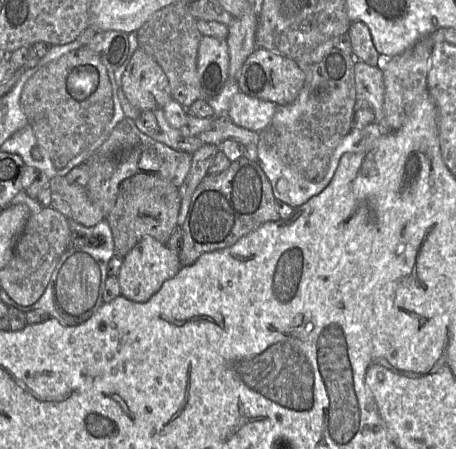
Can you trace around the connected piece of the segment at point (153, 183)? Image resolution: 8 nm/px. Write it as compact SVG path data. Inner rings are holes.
M137 174L124 180L114 207L105 218L112 231L115 256L124 258L145 236L166 244L178 227L180 207L179 188L160 176Z

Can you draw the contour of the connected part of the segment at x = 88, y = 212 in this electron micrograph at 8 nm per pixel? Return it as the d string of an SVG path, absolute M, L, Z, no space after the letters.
M55 176L50 180L51 207L68 220L85 227L93 227L104 220L102 210L88 197L86 187L70 184L64 176Z

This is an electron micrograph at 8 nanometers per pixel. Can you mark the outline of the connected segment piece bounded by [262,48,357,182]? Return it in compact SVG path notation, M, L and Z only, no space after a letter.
M331 49L312 66L298 97L288 105L278 106L271 123L262 130L266 152L275 150L294 173L308 181L323 179L335 148L353 128L357 99L355 61L354 56Z

